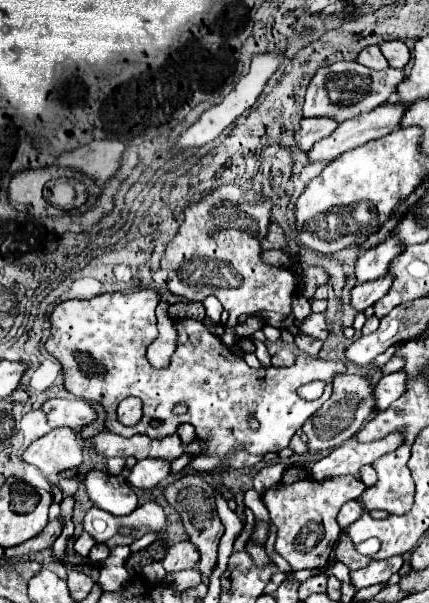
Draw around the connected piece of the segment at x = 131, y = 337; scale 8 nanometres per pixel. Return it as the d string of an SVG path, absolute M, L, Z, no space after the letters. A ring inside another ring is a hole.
M152 288L132 290L128 294L124 292L106 292L100 296L94 296L90 300L64 300L52 308L50 322L52 322L52 334L46 340L44 348L62 364L64 368L64 388L84 400L98 402L106 410L106 430L120 436L134 436L134 434L146 434L152 440L160 440L164 436L170 436L176 432L178 424L188 422L196 428L196 438L202 442L202 454L204 456L220 456L224 460L232 458L238 450L244 450L254 456L262 456L266 452L278 452L288 446L290 438L296 434L296 430L330 398L332 394L332 376L346 370L344 362L334 360L326 362L320 358L310 356L298 356L294 366L288 368L250 368L242 356L234 354L232 348L228 348L220 336L212 334L200 320L174 320L174 328L178 334L176 352L172 354L170 366L156 370L150 366L146 358L146 346L156 340L158 328L156 328L156 306L160 302L160 292ZM322 380L326 384L324 394L314 402L304 402L296 390L308 382ZM136 396L144 404L144 416L136 426L124 426L116 420L116 408L118 404L128 398ZM176 404L186 404L188 412L178 416L174 414ZM248 416L256 416L260 422L258 430L252 430L246 420ZM158 418L162 422L160 428L152 428L150 422Z

